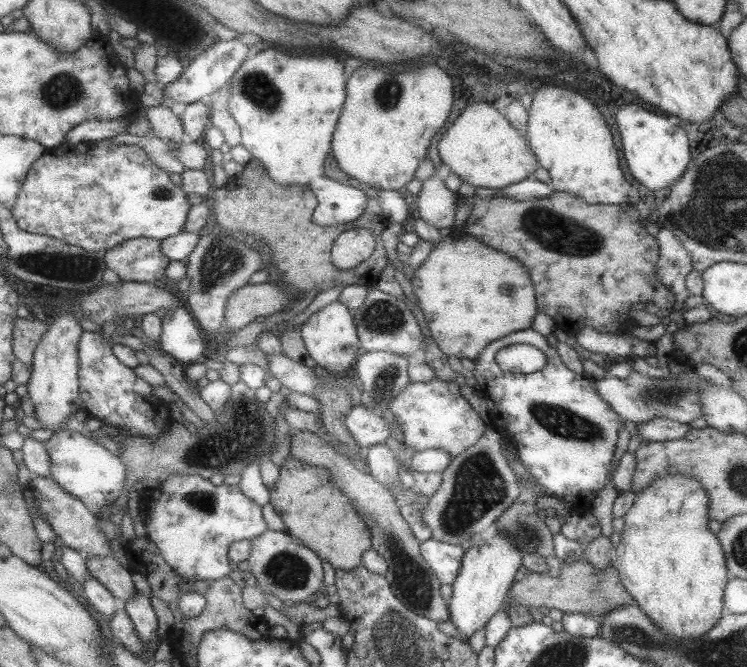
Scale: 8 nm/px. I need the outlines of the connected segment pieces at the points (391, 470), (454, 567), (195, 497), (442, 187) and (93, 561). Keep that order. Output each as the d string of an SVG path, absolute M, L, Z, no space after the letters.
M384 442L368 447L367 464L370 475L385 486L390 492L395 488L403 488L399 477L399 466L395 460L395 448L388 447Z
M430 539L422 542L421 554L441 584L453 584L459 573L465 550L458 545Z
M173 475L171 478L168 478L163 485L154 488L154 492L152 492L152 502L154 502L154 507L151 507L150 510L152 510L154 515L154 530L158 530L158 532L148 530L147 537L151 542L154 542L154 545L160 550L161 556L164 557L166 563L174 568L174 572L178 573L178 575L182 577L186 577L186 579L210 580L228 577L231 573L227 557L230 546L234 542L239 542L240 540L255 540L258 536L261 536L262 533L269 529L266 524L266 519L263 517L263 508L252 501L252 499L248 498L248 496L244 495L244 493L240 491L238 485L227 486L222 484L222 486L214 486L210 480L197 475Z
M436 173L424 181L415 198L415 217L439 229L453 228L455 212L460 205L458 193L449 190Z
M116 557L88 558L88 573L94 575L115 598L130 600L136 594L136 587L132 581L131 570L126 564L120 562Z

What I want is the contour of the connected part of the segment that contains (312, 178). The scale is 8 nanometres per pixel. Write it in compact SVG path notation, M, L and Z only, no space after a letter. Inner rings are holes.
M266 49L253 52L228 82L228 109L241 128L241 144L252 155L262 161L270 178L282 185L309 184L318 199L313 212L314 223L320 226L334 226L360 218L367 208L367 195L354 186L334 184L326 178L325 162L331 154L331 142L342 106L346 100L346 76L344 62L334 54L316 56L311 52L286 54Z

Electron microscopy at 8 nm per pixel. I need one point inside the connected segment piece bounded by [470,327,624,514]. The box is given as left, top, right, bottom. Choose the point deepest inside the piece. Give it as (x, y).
(566, 435)

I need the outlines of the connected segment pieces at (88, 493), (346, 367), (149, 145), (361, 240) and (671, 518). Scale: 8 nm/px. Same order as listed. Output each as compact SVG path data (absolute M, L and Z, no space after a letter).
M62 430L43 444L50 456L52 480L66 492L80 499L94 515L100 516L102 507L116 501L125 489L126 468L121 458L100 446L89 434Z
M340 301L332 303L314 312L308 320L299 326L308 354L319 367L329 373L345 374L351 372L352 362L363 352L357 333L353 313Z
M120 133L110 138L114 144L138 145L148 153L154 165L166 171L168 174L182 174L185 166L176 156L172 156L172 149L168 146L167 141L154 137L137 136L129 133Z
M350 228L334 240L331 259L340 270L352 269L364 262L374 249L375 236L370 229Z
M664 474L636 494L635 501L623 516L622 540L614 550L614 566L621 583L635 598L640 609L658 625L658 629L674 642L688 641L712 629L725 606L724 591L730 579L723 547L710 531L710 497L700 482L683 474Z

